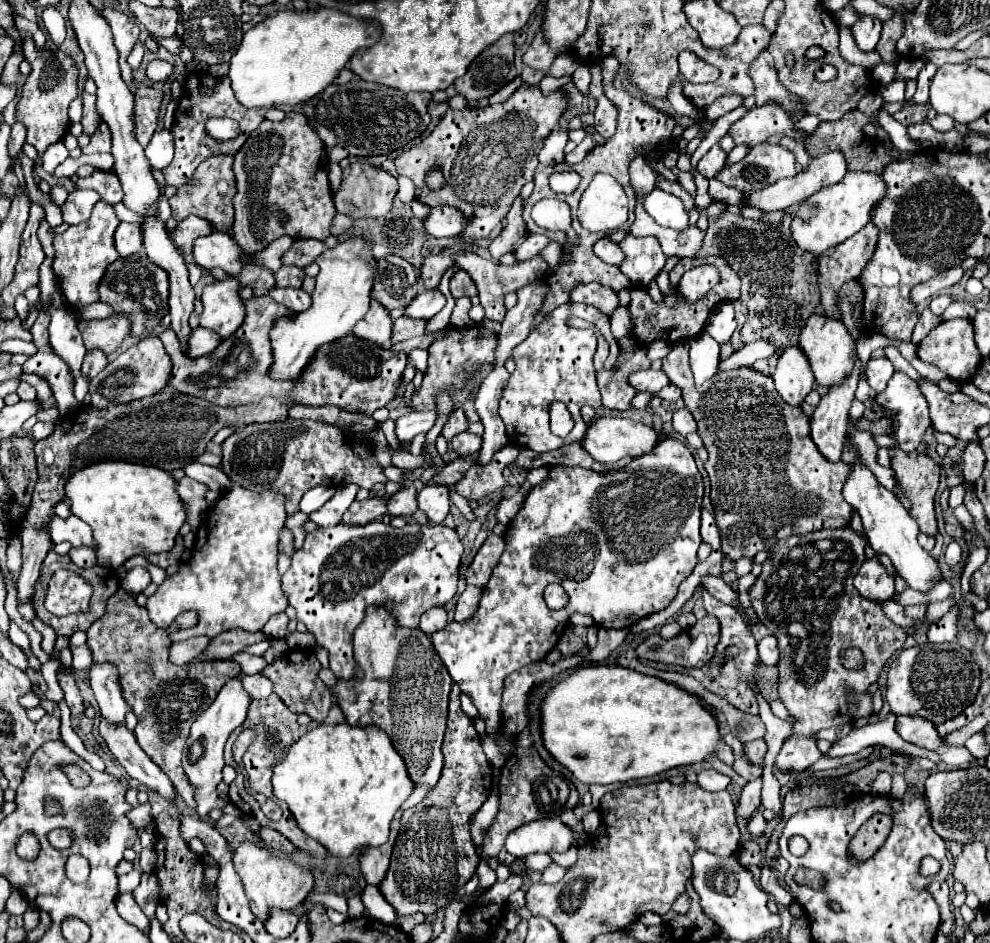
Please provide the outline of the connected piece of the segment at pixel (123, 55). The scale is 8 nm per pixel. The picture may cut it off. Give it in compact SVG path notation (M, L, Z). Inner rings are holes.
M106 7L100 13L108 21L108 25L112 27L114 45L116 45L119 53L119 66L121 68L122 79L128 85L128 89L136 95L138 87L136 87L136 81L132 77L132 69L126 63L126 60L128 55L130 55L130 51L134 49L136 41L138 41L138 25L134 25L134 21L128 15L124 15L120 11L114 11L112 7Z

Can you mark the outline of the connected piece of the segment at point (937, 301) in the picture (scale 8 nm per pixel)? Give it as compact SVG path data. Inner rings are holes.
M938 295L938 297L934 297L934 299L930 301L930 311L932 311L934 315L942 315L944 309L946 309L952 301L954 301L952 295Z

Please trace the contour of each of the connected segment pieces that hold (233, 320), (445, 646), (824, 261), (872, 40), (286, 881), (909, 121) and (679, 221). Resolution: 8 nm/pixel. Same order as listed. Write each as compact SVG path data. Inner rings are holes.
M226 277L224 281L206 285L200 297L204 305L200 325L212 329L222 339L230 337L244 321L244 301L240 299L238 289L238 281L234 277Z
M662 435L654 453L636 457L620 471L596 473L566 465L548 471L548 477L528 493L522 509L508 525L504 537L506 549L482 591L474 617L464 623L448 623L430 637L454 683L474 699L474 705L486 719L486 731L494 735L498 729L502 681L514 669L542 661L562 637L574 611L590 615L598 627L628 629L636 621L670 605L678 593L678 585L698 563L696 553L702 543L698 531L702 495L702 475L696 469L692 453L682 441L670 435ZM550 583L560 583L566 589L570 599L566 609L550 611L546 607L542 593Z
M868 223L864 229L860 229L856 235L852 235L850 239L846 239L844 243L830 247L826 253L822 253L818 257L818 287L820 287L820 305L824 307L826 315L830 319L840 320L840 311L838 309L838 298L836 291L840 289L840 285L844 285L850 279L856 279L858 273L866 267L866 263L870 261L874 249L876 249L876 241L878 241L878 229Z
M860 17L852 25L852 35L862 51L872 51L880 39L882 31L882 21L876 17Z
M242 843L236 849L234 867L236 867L236 873L242 881L242 885L244 885L244 893L250 901L250 909L260 921L266 921L270 917L272 907L292 911L298 905L302 905L312 889L312 883L314 883L310 871L302 869L300 865L296 865L292 861L276 859L274 855L270 855L270 851L256 847L254 843Z
M928 105L924 107L908 107L906 111L898 111L896 113L896 121L900 121L902 125L914 125L914 123L922 123L924 117L928 113Z
M654 189L646 197L644 207L646 207L648 215L662 227L672 227L678 231L688 227L688 213L684 211L682 201L670 193Z

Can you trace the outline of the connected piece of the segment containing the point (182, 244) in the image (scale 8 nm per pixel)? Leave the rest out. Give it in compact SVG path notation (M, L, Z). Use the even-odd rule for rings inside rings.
M190 215L182 221L178 221L176 229L170 231L170 237L172 241L176 243L176 247L182 251L182 253L192 253L192 243L194 239L206 235L206 233L212 233L212 225L202 219L202 217L196 217L196 215Z

